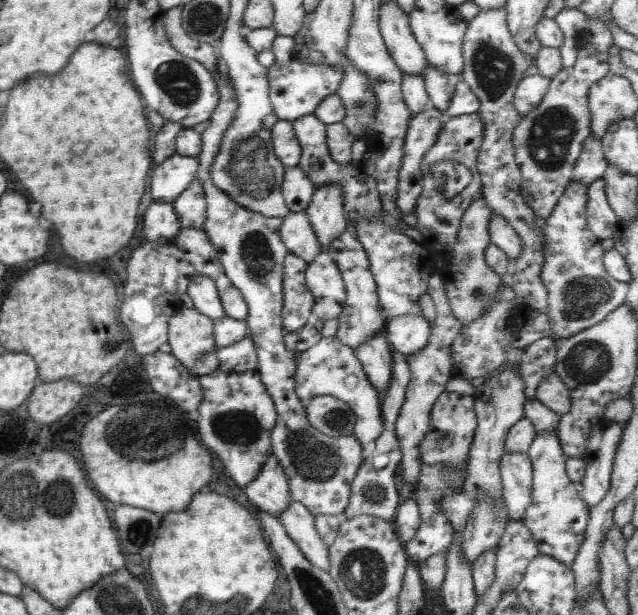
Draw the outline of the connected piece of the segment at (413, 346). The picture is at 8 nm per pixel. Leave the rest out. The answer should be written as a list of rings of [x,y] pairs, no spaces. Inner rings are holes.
[[[421,314],[391,317],[386,321],[384,334],[394,351],[405,357],[417,355],[427,346],[429,321]]]

